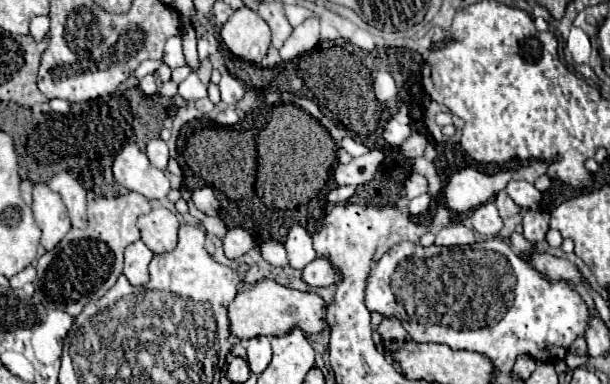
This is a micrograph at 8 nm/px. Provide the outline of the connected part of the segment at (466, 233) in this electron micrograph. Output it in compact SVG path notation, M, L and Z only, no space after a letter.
M452 223L442 231L438 231L436 235L436 245L452 247L452 245L470 245L470 243L474 243L474 231L464 223Z

